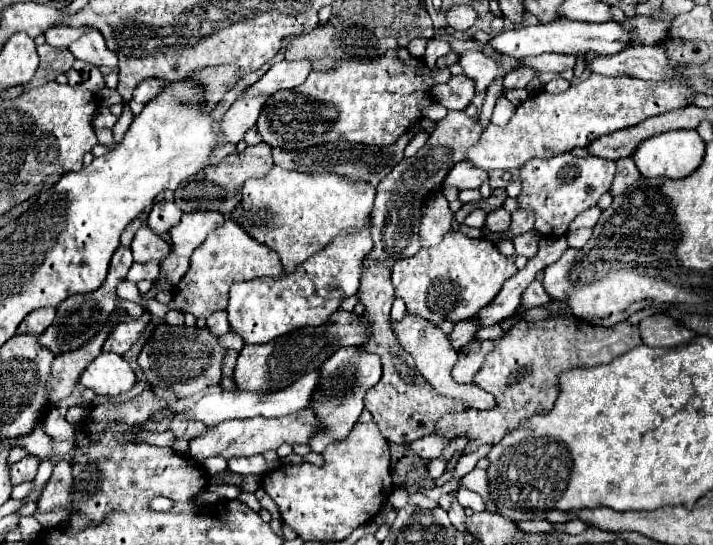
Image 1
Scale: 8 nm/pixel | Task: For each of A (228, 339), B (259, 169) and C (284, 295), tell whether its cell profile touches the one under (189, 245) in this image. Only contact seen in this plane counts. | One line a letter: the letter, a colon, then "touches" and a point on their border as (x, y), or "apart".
A: apart
B: touches (206, 210)
C: apart

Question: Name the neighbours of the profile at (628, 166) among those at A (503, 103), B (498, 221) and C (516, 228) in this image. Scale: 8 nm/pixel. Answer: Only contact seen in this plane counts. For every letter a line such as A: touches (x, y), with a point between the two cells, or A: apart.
A: apart
B: apart
C: apart

